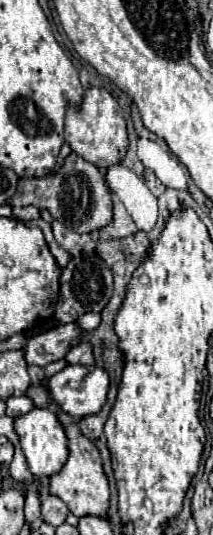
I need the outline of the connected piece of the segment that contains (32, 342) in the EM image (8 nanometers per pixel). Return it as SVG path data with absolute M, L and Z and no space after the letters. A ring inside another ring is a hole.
M78 322L58 324L56 328L36 334L28 340L24 350L26 362L44 368L46 364L64 358L70 348L80 344L80 340L82 340L82 328L78 326Z

